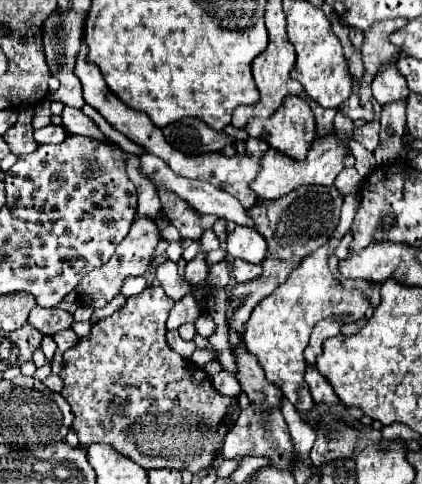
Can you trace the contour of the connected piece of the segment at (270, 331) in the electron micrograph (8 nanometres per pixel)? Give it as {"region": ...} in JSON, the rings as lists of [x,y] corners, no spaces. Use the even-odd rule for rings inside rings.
{"region":[[[334,234],[330,236],[330,242],[326,246],[320,246],[314,254],[306,256],[298,264],[298,268],[292,270],[290,278],[252,310],[252,316],[246,322],[246,330],[242,334],[246,348],[258,358],[260,366],[266,372],[266,378],[282,390],[282,394],[294,404],[300,414],[310,414],[314,410],[314,400],[304,380],[304,348],[308,346],[312,328],[320,320],[332,316],[344,316],[346,324],[360,322],[369,307],[369,302],[360,290],[351,291],[350,296],[345,297],[344,286],[328,270],[328,258],[336,250],[340,240],[342,238]]]}

